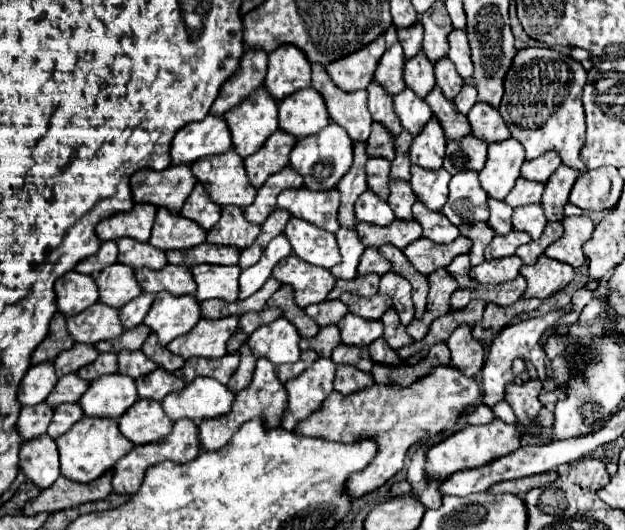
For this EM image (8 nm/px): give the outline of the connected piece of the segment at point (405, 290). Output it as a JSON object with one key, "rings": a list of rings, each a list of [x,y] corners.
{"rings":[[[387,272],[385,276],[381,276],[379,294],[385,294],[385,296],[391,298],[391,302],[393,302],[403,326],[407,326],[413,320],[411,284],[403,276],[399,276],[395,272]]]}

